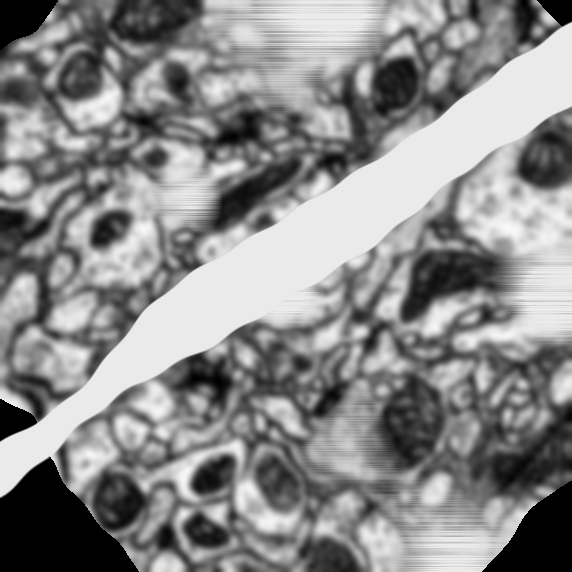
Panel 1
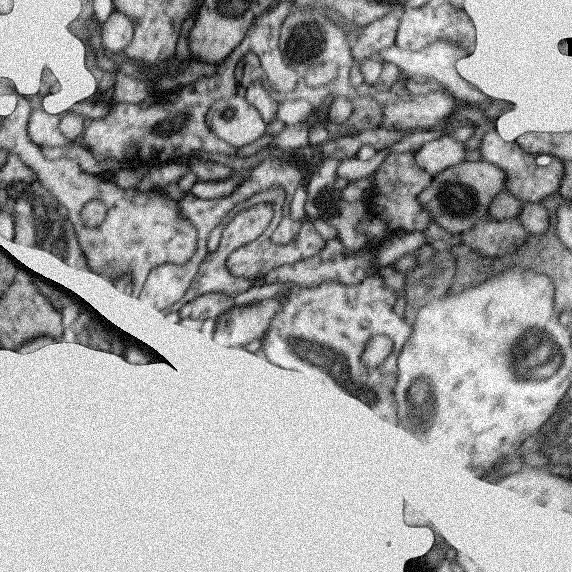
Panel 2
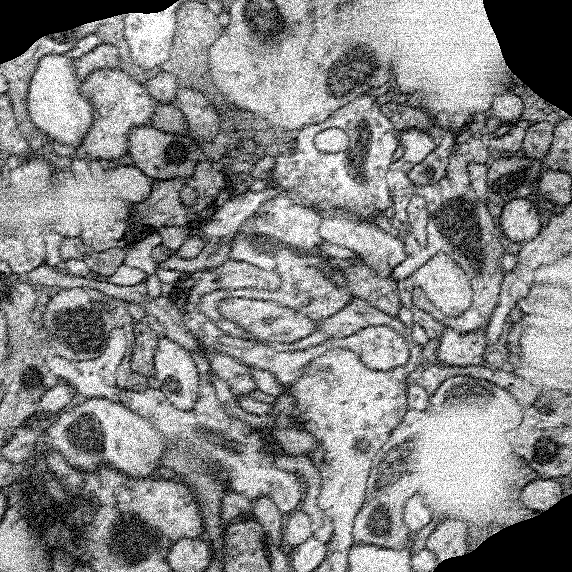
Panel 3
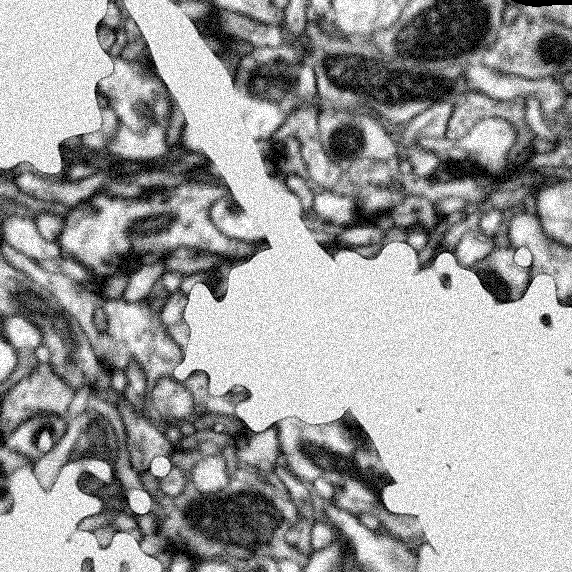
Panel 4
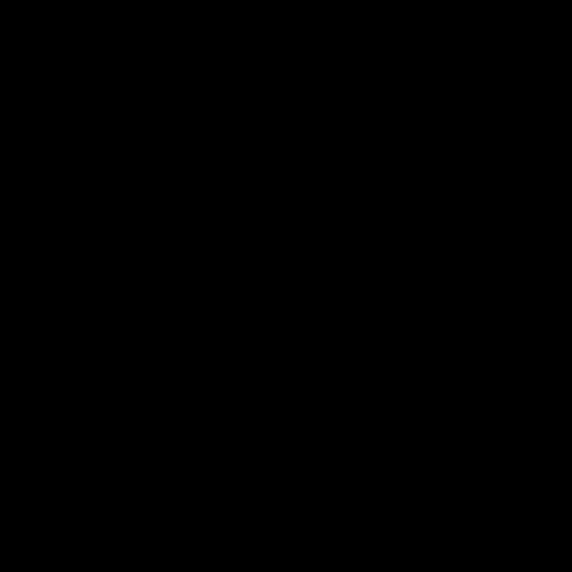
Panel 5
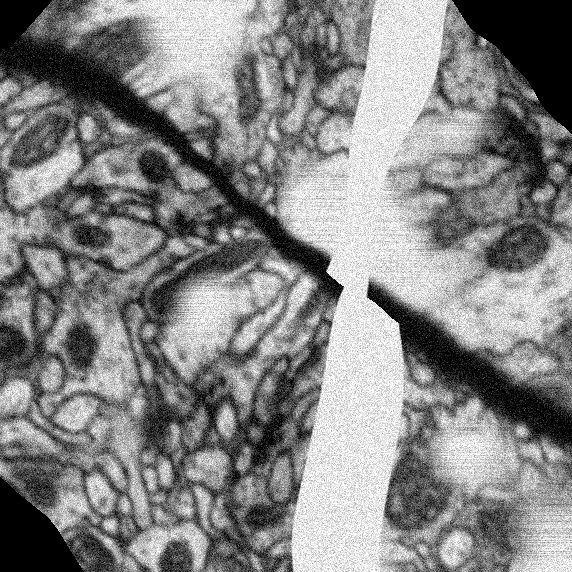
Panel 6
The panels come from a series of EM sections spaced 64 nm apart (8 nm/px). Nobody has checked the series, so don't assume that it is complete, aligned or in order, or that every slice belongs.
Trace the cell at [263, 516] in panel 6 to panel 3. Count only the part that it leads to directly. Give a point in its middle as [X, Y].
[457, 220]

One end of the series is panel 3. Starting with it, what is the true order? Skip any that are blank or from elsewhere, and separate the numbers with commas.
3, 2, 4, 1, 6

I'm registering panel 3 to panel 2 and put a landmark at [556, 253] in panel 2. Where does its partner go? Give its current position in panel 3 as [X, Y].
[182, 54]

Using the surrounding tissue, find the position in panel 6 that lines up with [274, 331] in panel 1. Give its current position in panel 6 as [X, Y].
[207, 364]

